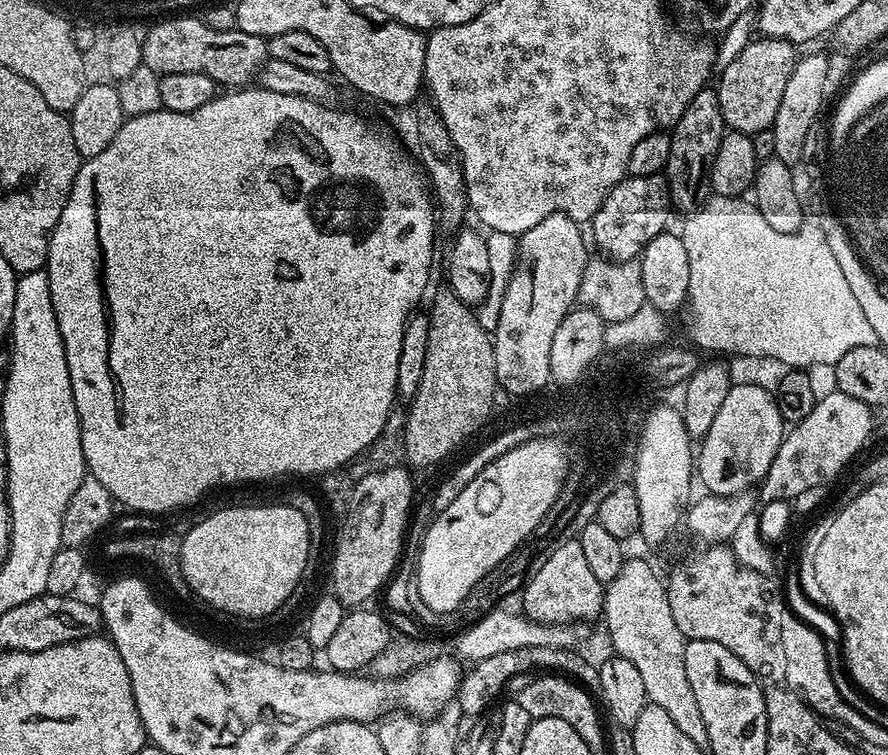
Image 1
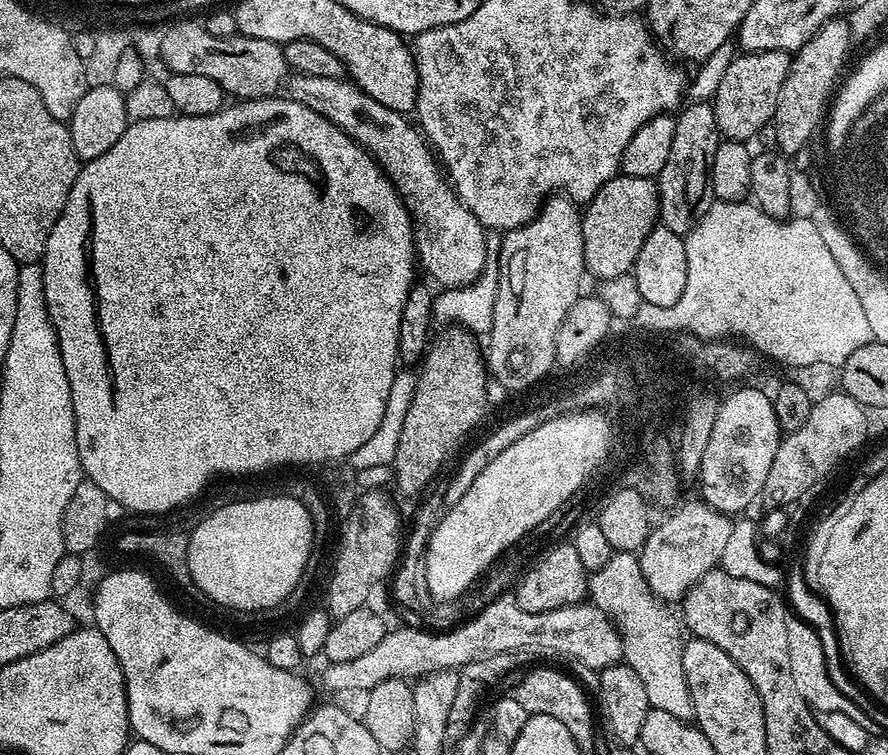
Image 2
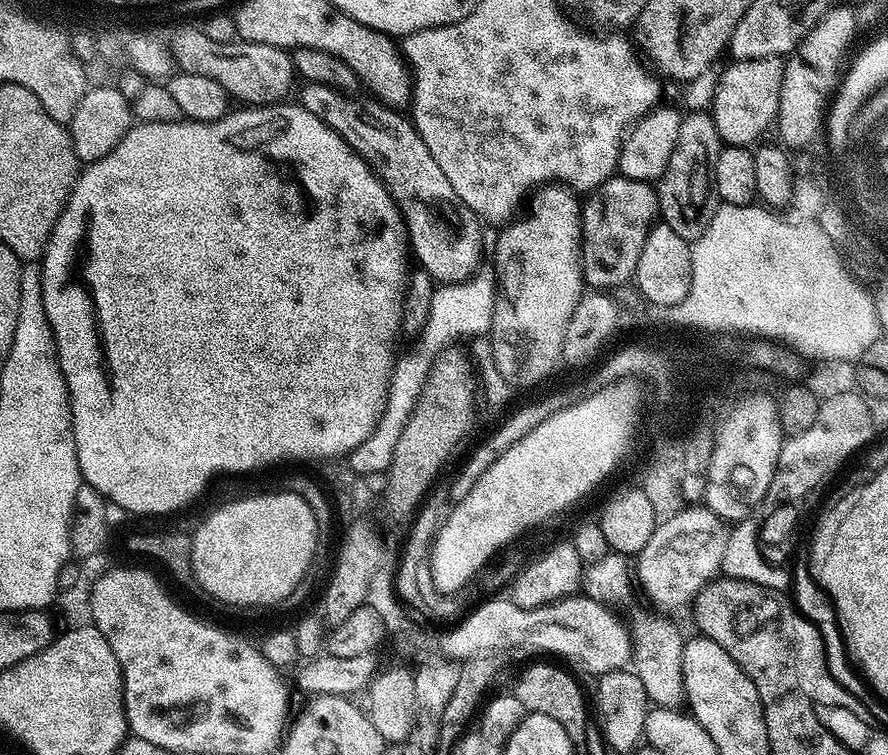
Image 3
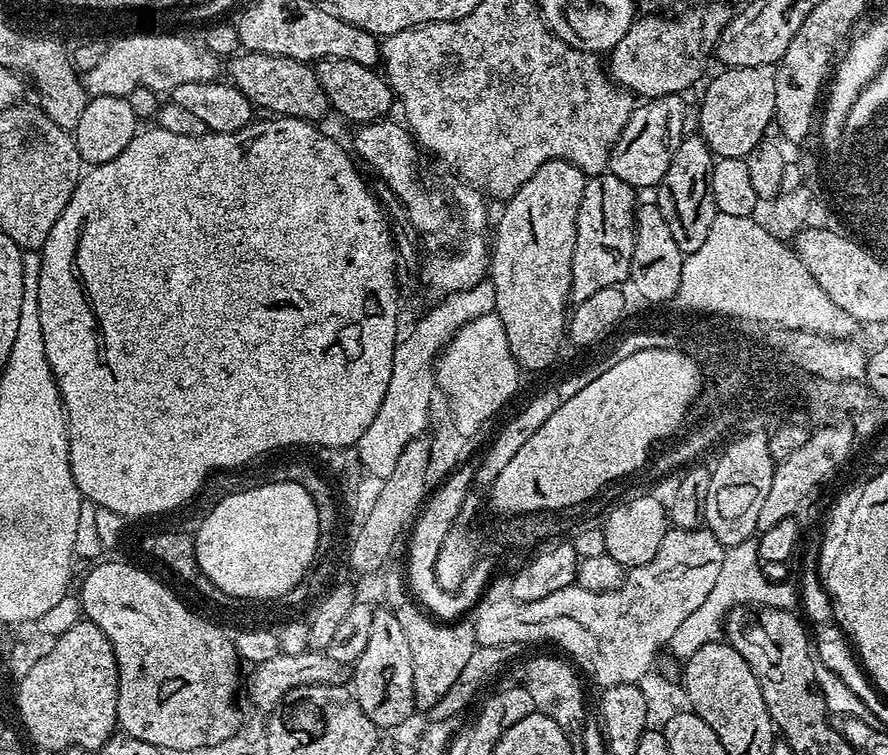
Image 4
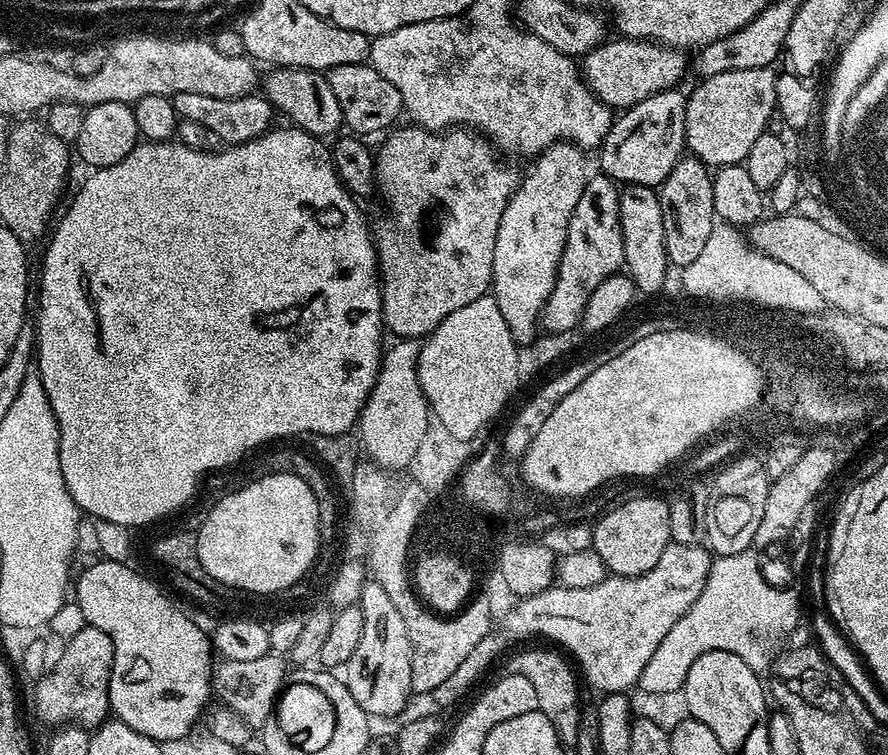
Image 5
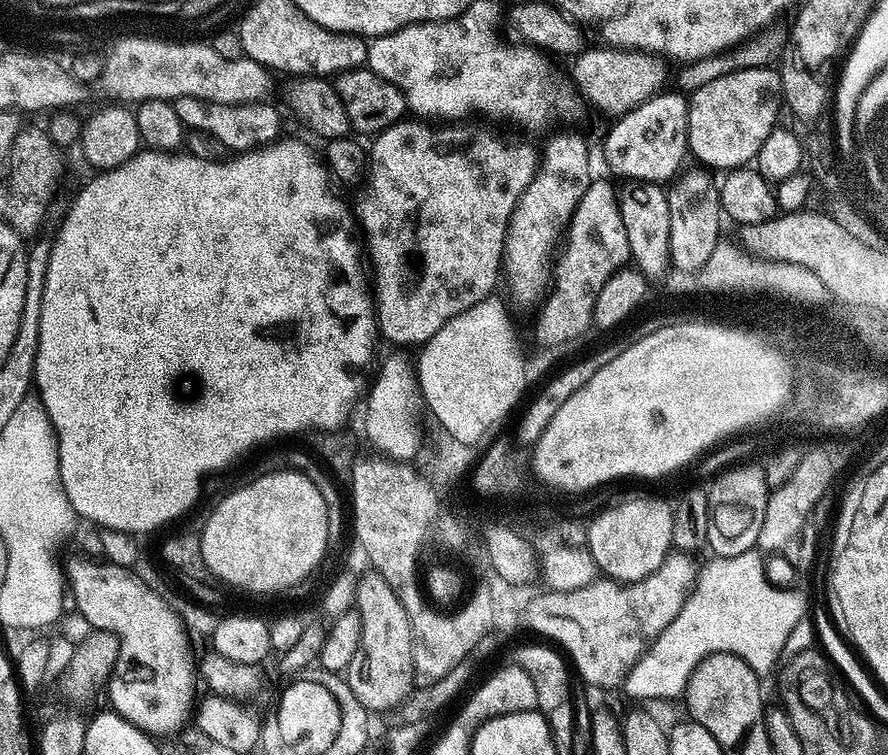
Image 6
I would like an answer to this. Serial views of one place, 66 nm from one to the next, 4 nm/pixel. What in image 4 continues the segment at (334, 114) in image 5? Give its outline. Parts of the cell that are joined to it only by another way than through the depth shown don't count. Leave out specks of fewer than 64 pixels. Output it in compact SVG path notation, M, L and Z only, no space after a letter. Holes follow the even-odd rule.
M241 51L239 54L231 57L227 61L230 83L237 88L257 109L265 108L265 113L275 114L277 116L293 116L299 120L310 120L320 122L324 115L329 114L330 105L328 96L323 92L322 86L311 63L294 58L282 58L274 54L262 54L261 52Z

